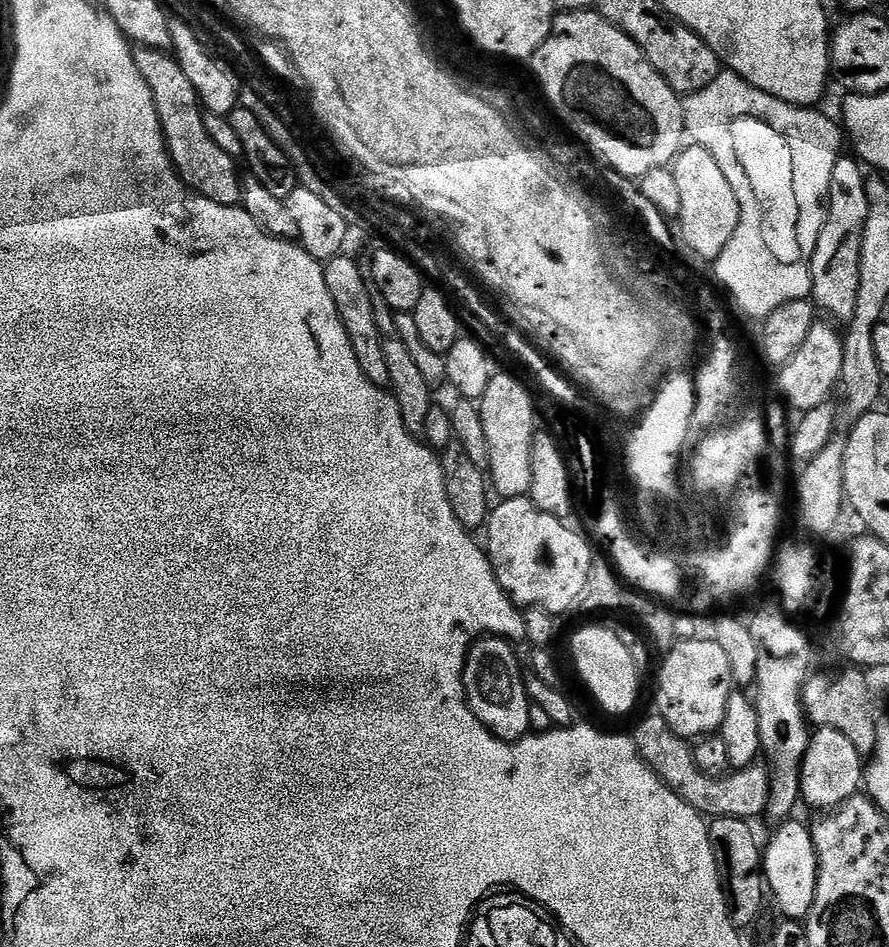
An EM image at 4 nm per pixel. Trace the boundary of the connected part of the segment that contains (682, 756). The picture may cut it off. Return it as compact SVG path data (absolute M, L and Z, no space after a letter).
M651 715L637 726L636 732L634 731L636 749L640 751L640 759L646 761L658 773L661 780L672 791L678 793L694 811L699 812L705 818L729 816L730 818L747 821L751 821L752 816L763 817L765 815L770 791L770 772L765 765L763 768L763 763L757 762L749 766L749 768L738 768L721 776L710 776L696 765L696 761L692 758L689 741L683 740L678 734L674 734L674 730L670 730L670 726L660 715Z

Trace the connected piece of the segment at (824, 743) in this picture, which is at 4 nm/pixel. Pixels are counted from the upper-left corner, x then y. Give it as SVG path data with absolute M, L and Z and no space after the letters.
M816 728L811 733L808 749L804 755L804 767L800 769L800 794L803 803L812 808L828 808L824 810L835 810L848 801L851 796L861 791L866 775L866 764L859 750L850 742L850 738L839 728Z

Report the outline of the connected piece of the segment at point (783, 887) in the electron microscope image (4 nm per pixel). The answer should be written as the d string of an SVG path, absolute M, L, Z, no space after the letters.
M796 818L781 823L780 828L772 836L772 841L766 844L762 855L764 857L764 879L767 891L776 899L780 907L781 917L790 920L803 921L809 910L814 906L814 894L818 882L820 863L816 857L816 847L812 841L809 825L799 824Z

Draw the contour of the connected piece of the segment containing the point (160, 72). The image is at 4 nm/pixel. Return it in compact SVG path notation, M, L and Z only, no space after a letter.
M137 47L134 52L138 74L150 86L150 94L154 102L154 110L158 114L158 122L162 126L164 141L168 147L168 157L176 175L188 185L198 196L205 196L210 202L218 202L222 206L237 207L240 204L242 176L236 173L237 161L226 150L218 150L218 145L210 134L206 134L204 117L200 101L196 99L194 86L190 86L190 78L182 74L182 66L178 66L176 57L167 51Z

